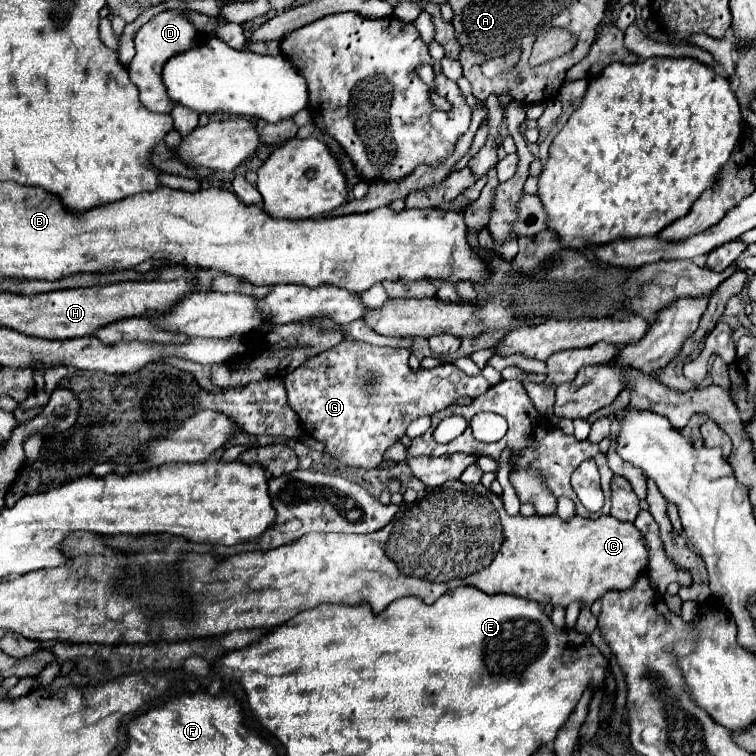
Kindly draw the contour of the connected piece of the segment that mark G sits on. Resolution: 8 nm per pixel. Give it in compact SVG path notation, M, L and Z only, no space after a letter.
M344 340L286 374L288 404L298 414L302 430L324 442L326 452L348 466L378 468L386 448L404 436L412 420L432 416L454 404L460 396L476 398L490 388L482 374L468 376L454 364L412 372L408 356L410 352L402 348L380 348L358 340Z

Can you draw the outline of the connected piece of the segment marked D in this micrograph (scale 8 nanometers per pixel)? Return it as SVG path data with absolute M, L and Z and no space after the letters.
M168 10L168 12L160 12L156 18L152 18L148 24L144 24L136 38L134 38L134 46L136 46L136 56L128 66L128 74L130 80L138 86L140 90L140 102L152 110L152 112L164 112L170 114L174 104L172 100L168 100L166 92L164 92L164 82L162 82L162 68L164 64L172 58L178 56L194 46L200 46L200 42L204 42L204 34L200 34L194 24L178 10Z

